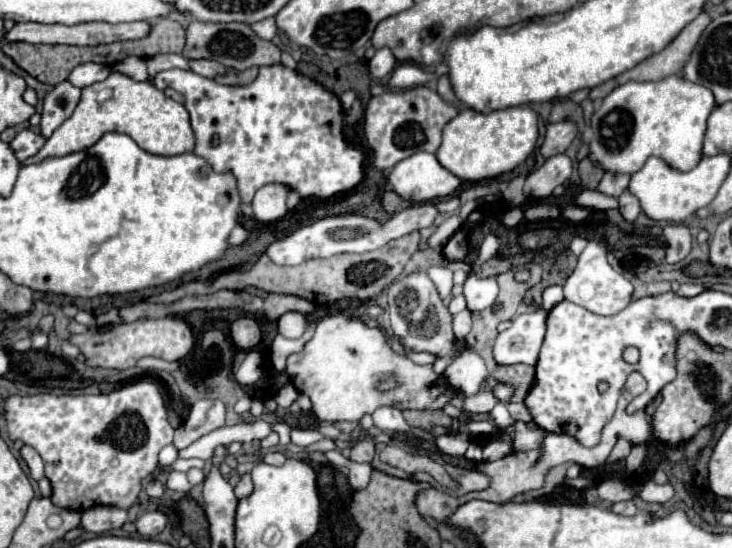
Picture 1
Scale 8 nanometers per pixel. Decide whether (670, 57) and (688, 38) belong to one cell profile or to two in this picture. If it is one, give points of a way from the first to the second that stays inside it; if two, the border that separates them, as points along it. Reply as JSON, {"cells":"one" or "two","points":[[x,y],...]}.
{"cells":"one","points":[[680,50]]}

